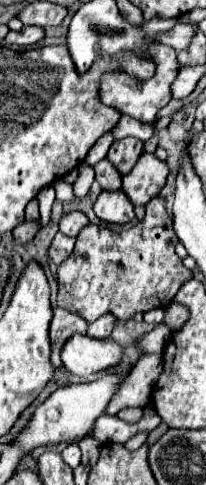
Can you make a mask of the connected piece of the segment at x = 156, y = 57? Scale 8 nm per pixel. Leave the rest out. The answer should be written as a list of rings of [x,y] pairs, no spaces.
[[[157,43],[157,47],[153,47],[153,51],[149,51],[149,59],[157,65],[157,69],[155,69],[155,75],[145,79],[145,81],[131,79],[131,75],[123,73],[123,71],[103,75],[101,77],[101,87],[99,87],[101,103],[117,109],[123,115],[139,119],[143,123],[153,123],[159,109],[165,107],[171,101],[171,89],[169,87],[179,73],[179,63],[177,63],[177,51],[167,47],[167,45],[161,45],[161,43]]]

